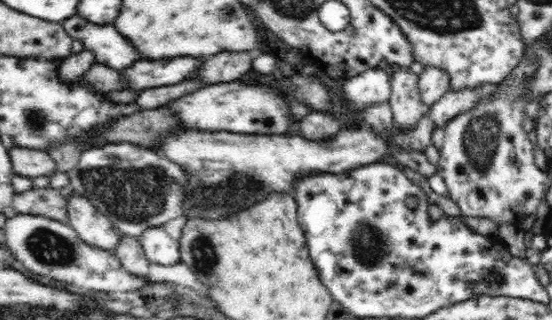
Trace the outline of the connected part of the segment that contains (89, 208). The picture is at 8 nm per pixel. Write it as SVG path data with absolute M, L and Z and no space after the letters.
M76 193L72 194L67 198L67 213L69 218L67 224L84 242L114 252L123 235L90 200Z

